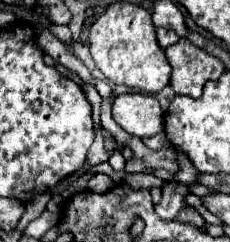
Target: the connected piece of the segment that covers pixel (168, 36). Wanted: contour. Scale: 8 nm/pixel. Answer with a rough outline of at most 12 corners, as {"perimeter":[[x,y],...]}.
{"perimeter":[[158,29],[158,43],[162,49],[180,41],[176,31]]}

